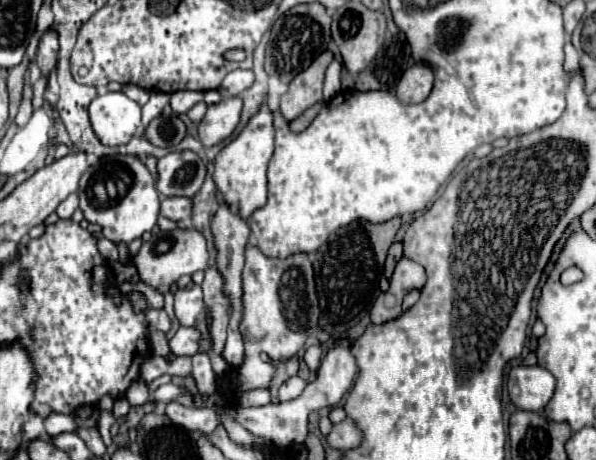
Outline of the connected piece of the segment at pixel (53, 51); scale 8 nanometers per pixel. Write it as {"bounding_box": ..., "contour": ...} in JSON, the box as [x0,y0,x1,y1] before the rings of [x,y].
{"bounding_box":[36,30,58,76],"contour":[[[54,30],[44,34],[40,48],[38,48],[36,64],[38,64],[42,76],[50,76],[50,72],[56,68],[56,64],[58,64],[58,36]]]}

